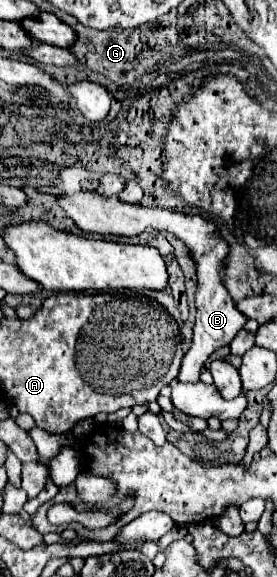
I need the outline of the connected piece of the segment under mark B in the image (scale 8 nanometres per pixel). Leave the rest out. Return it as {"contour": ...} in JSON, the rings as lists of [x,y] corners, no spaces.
{"contour":[[[77,192],[71,196],[61,196],[59,204],[61,204],[61,208],[65,208],[65,212],[73,218],[73,222],[83,232],[113,234],[113,236],[135,236],[135,234],[143,234],[145,230],[169,232],[187,246],[187,250],[197,266],[197,292],[195,292],[197,320],[193,326],[193,346],[183,356],[177,380],[179,382],[197,382],[205,360],[217,348],[227,346],[235,338],[235,334],[243,328],[243,324],[247,322],[247,318],[235,308],[235,302],[229,296],[229,290],[225,288],[225,256],[229,256],[229,244],[223,238],[223,234],[219,232],[219,228],[215,226],[215,222],[205,220],[197,214],[133,206],[133,204],[121,202],[117,196],[103,198],[93,192]]]}

